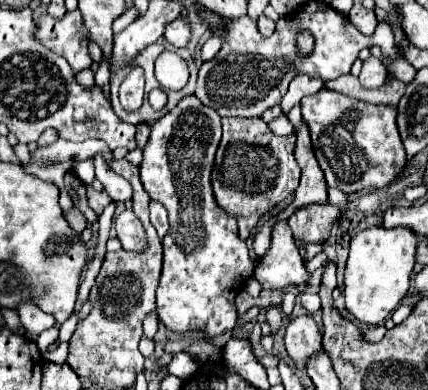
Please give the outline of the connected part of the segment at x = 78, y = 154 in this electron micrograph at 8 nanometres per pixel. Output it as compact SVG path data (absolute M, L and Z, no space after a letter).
M57 140L45 148L37 148L31 158L33 160L51 160L55 164L67 162L67 160L87 160L93 158L95 152L101 152L107 158L107 164L111 164L113 156L109 146L103 140L85 140L85 142L67 142L67 140Z

